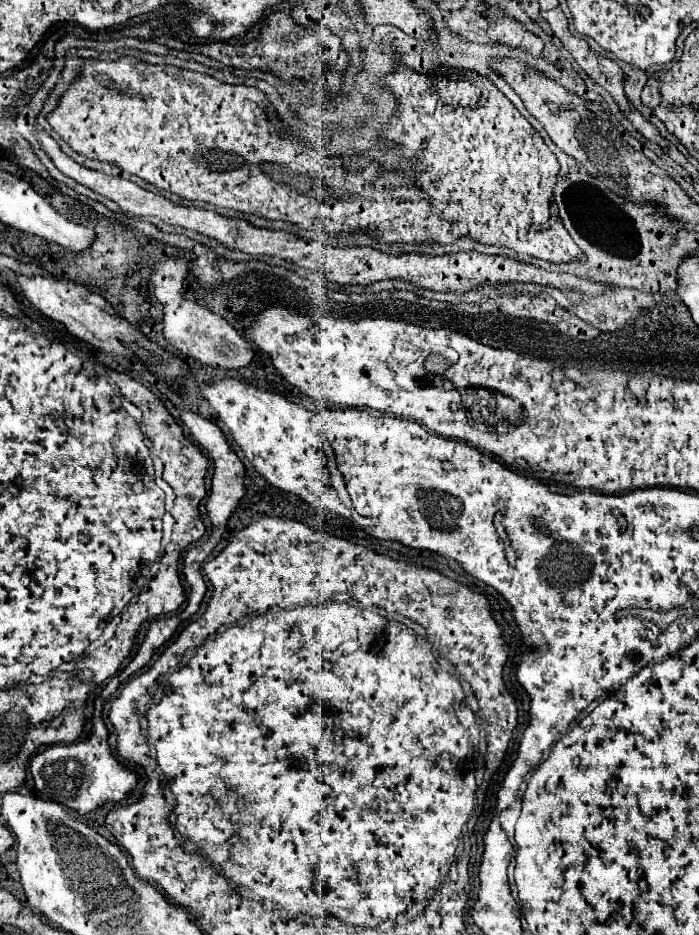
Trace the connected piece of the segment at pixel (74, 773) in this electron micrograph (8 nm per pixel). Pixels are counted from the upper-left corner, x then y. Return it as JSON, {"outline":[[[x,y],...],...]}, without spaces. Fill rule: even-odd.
{"outline":[[[94,717],[92,733],[84,743],[50,745],[30,761],[36,791],[44,799],[56,801],[78,815],[88,815],[106,803],[122,803],[138,785],[140,775],[122,765],[108,743],[108,727],[102,717]]]}

